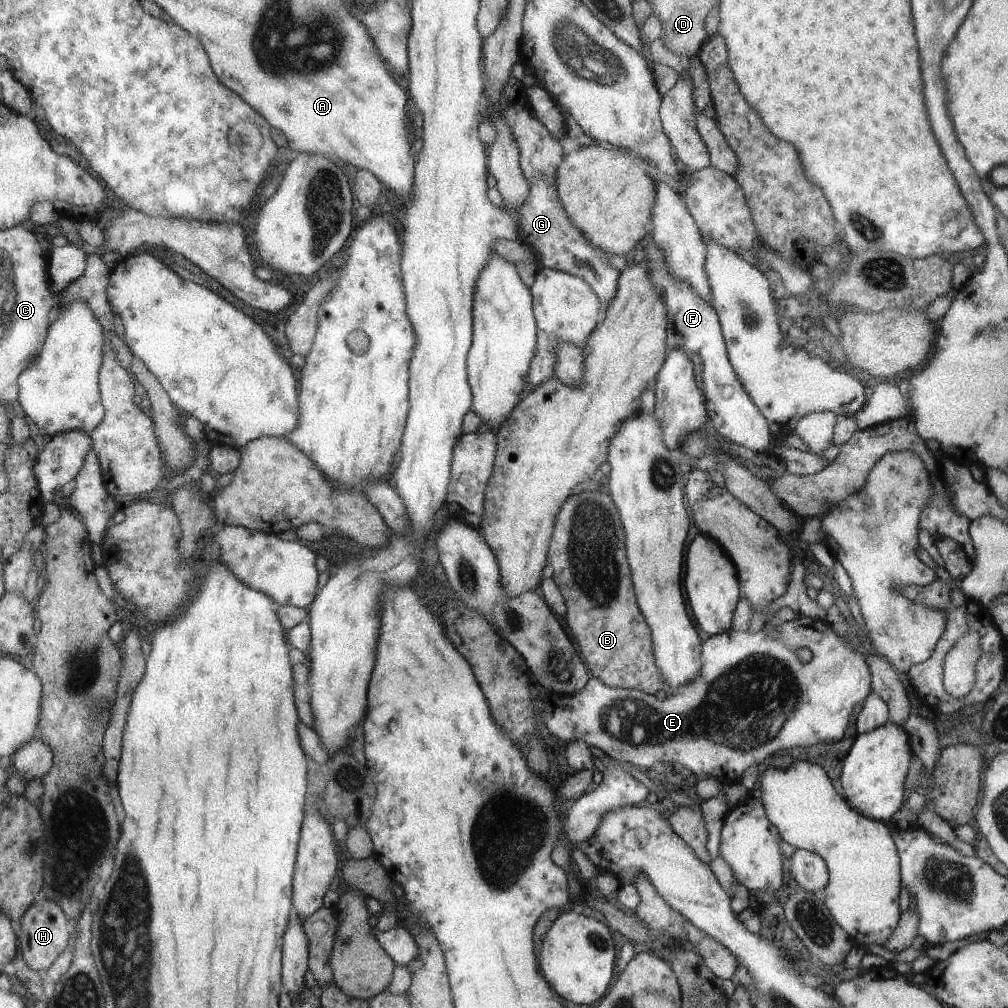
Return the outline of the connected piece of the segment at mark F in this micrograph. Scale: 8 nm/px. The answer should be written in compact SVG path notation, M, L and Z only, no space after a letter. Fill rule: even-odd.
M651 242L646 244L644 249L647 276L653 284L654 292L662 299L663 310L672 328L672 334L678 336L676 349L696 353L702 358L704 364L702 392L707 417L712 422L714 430L725 440L749 447L752 452L761 454L774 448L776 444L772 437L773 427L756 408L730 364L716 311L689 284L669 271L666 252L662 248Z

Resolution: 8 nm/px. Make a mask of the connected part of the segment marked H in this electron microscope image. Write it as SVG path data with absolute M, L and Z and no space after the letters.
M45 899L42 904L33 904L31 908L24 913L20 922L20 936L17 938L17 946L22 952L22 958L28 968L41 972L49 969L54 961L65 951L69 945L69 932L71 924L58 908L58 904Z

